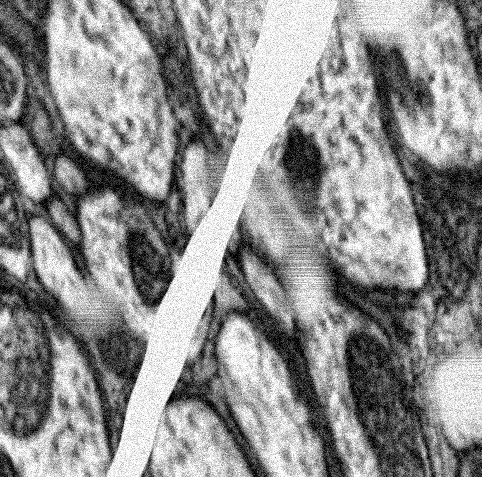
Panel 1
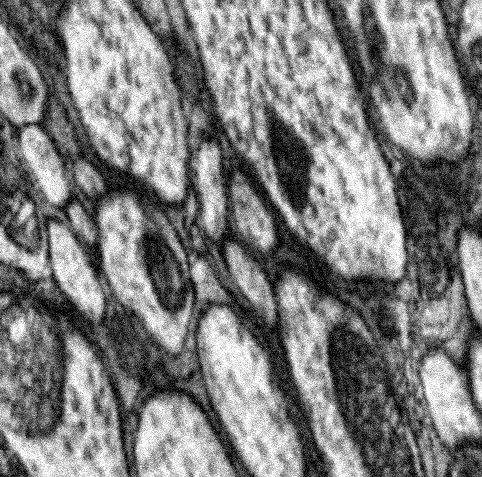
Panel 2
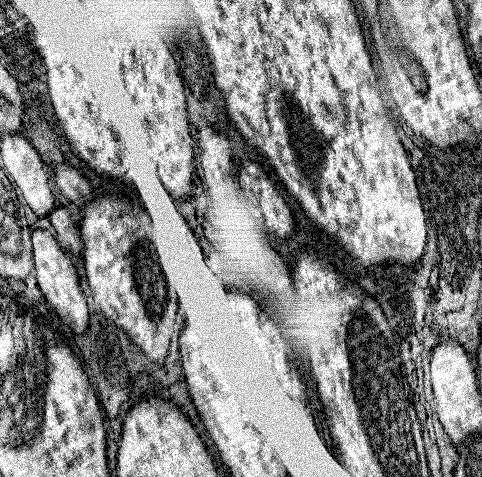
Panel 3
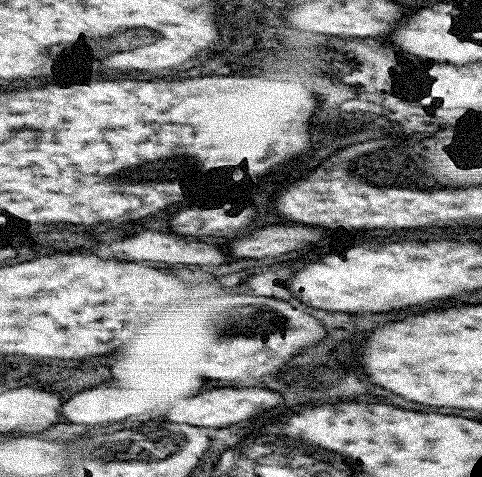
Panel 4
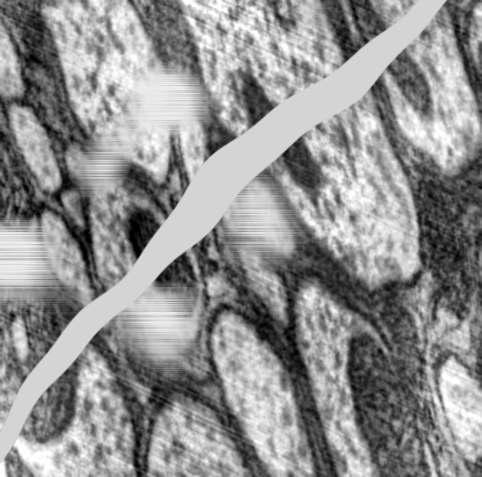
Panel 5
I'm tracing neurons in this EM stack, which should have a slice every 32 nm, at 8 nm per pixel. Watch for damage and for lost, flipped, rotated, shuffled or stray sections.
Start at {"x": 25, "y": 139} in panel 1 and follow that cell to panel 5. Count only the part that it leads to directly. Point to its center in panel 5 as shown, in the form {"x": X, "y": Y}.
{"x": 31, "y": 137}

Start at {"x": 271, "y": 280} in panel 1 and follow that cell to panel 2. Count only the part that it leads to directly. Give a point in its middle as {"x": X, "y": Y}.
{"x": 250, "y": 276}

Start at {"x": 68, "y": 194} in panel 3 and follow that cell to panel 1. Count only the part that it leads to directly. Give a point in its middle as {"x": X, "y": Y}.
{"x": 71, "y": 176}

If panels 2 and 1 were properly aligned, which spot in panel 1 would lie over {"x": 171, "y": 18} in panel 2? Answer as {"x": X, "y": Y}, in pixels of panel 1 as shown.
{"x": 162, "y": 15}

